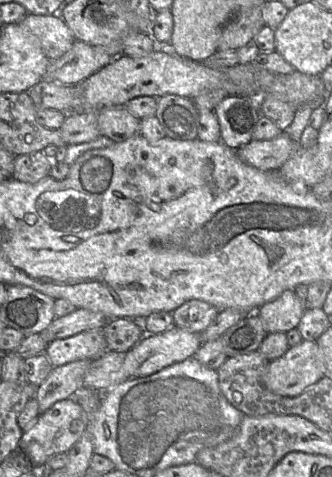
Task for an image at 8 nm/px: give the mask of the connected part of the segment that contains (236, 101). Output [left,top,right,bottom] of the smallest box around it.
[215,95,261,150]

